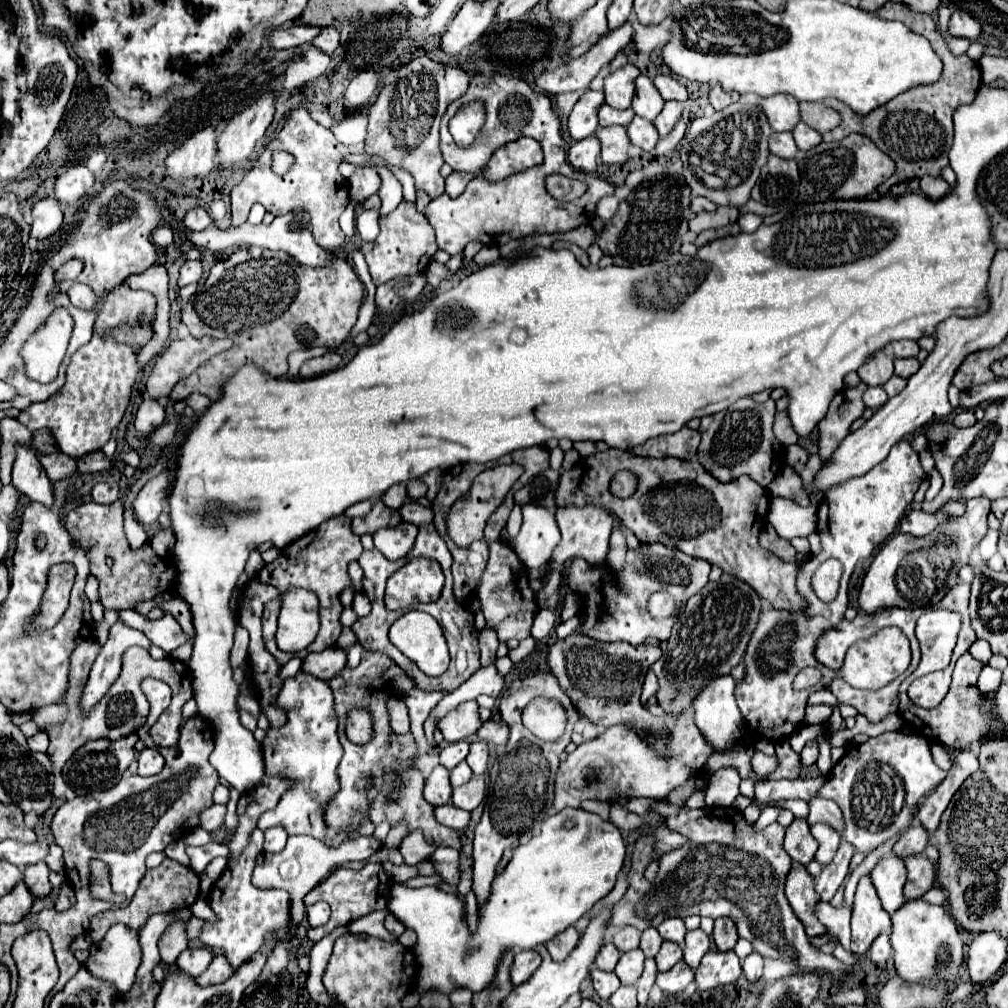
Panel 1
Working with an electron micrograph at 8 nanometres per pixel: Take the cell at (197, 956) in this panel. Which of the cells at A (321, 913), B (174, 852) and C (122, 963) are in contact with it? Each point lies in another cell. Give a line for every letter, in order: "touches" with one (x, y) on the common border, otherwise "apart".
A: apart
B: apart
C: apart

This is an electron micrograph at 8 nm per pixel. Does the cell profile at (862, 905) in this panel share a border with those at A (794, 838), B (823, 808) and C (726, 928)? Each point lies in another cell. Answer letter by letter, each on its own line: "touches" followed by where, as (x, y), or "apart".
A: apart
B: apart
C: apart

